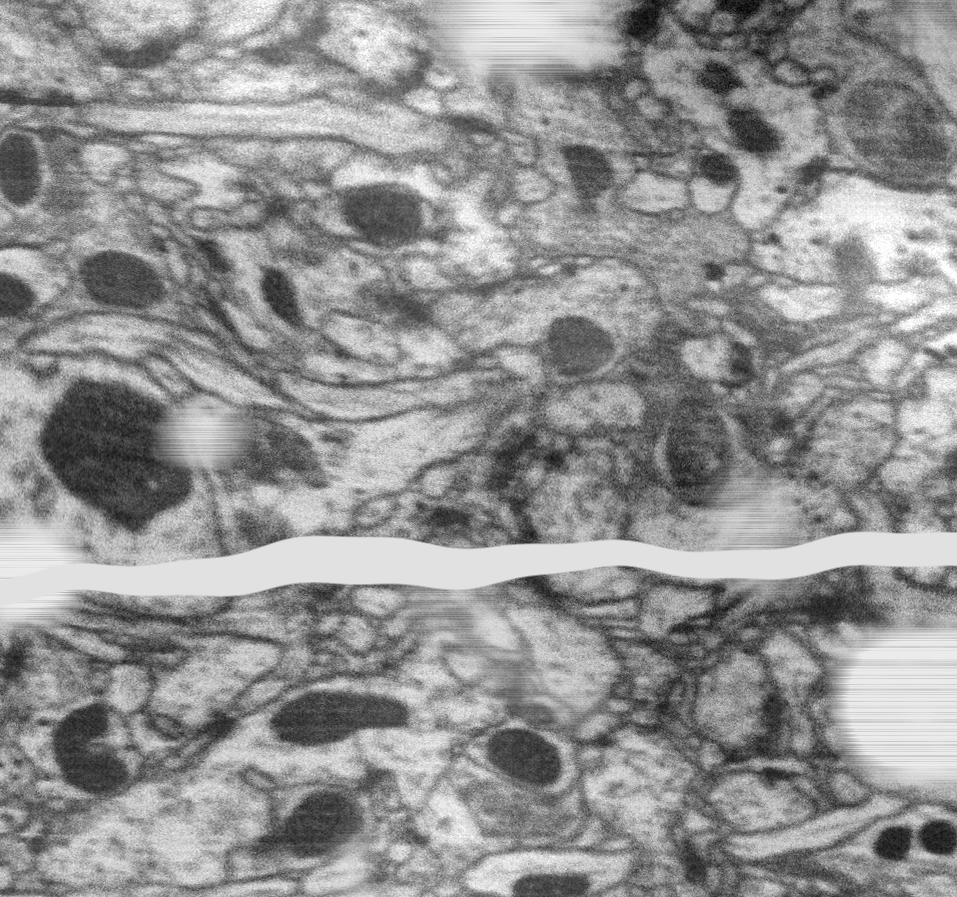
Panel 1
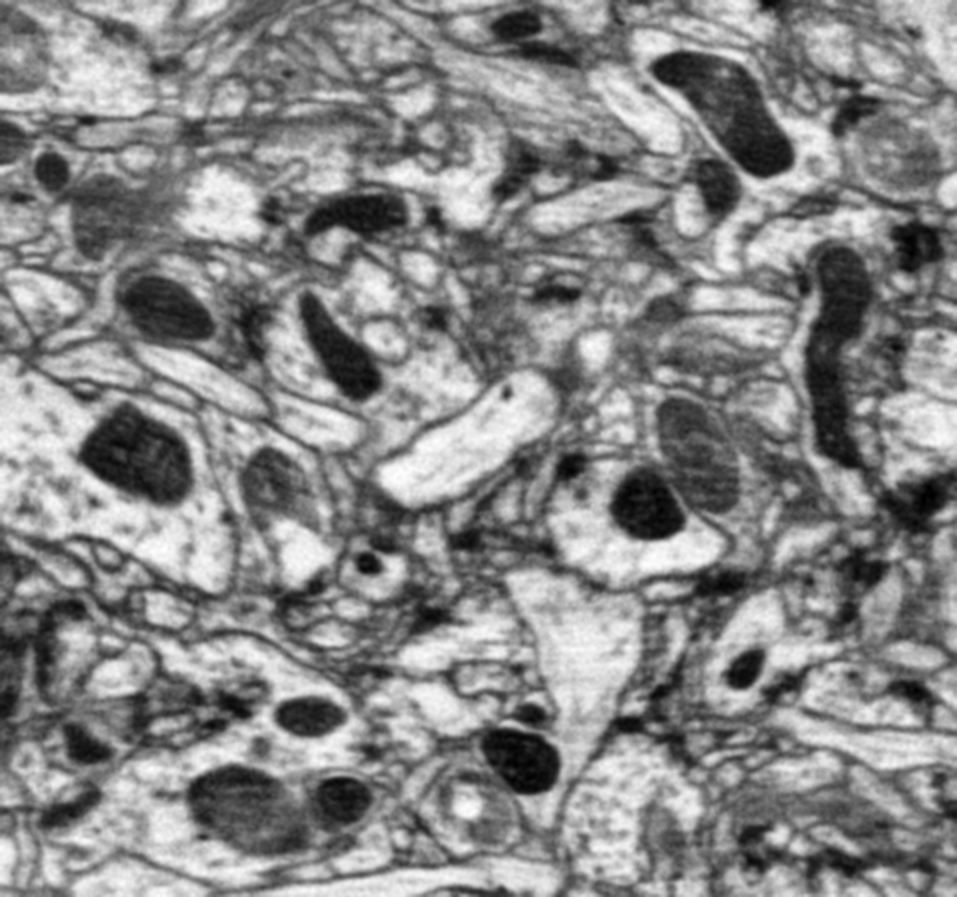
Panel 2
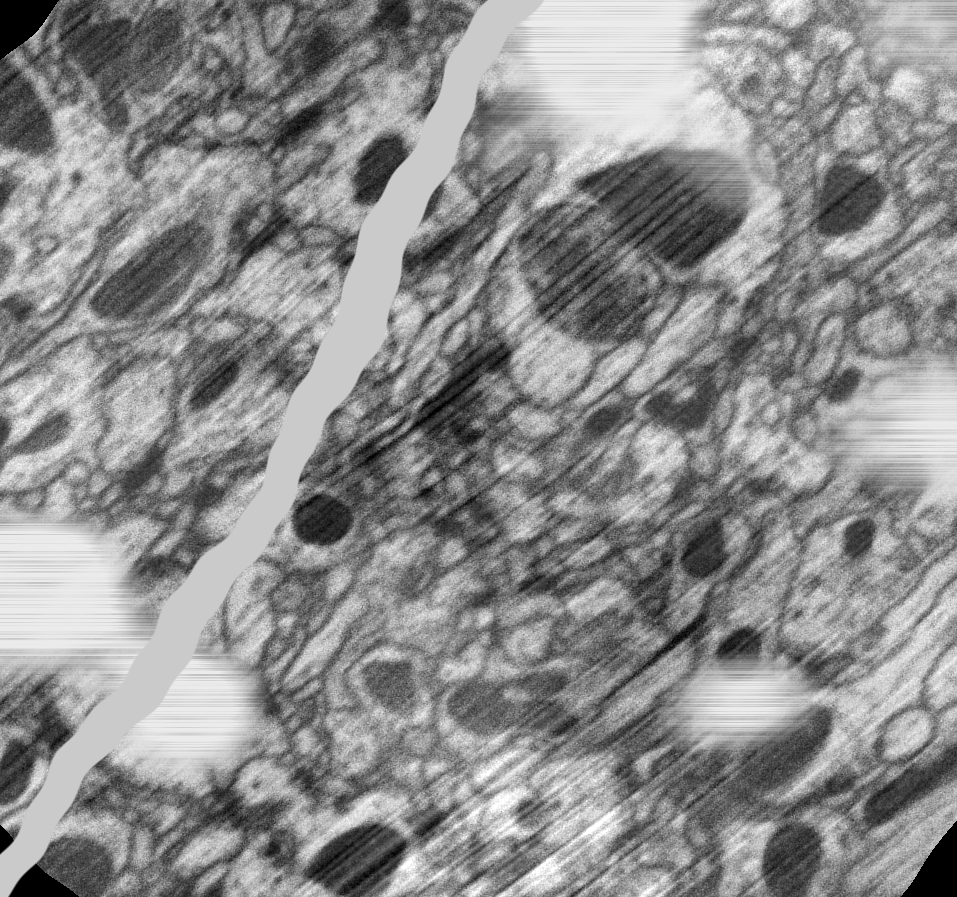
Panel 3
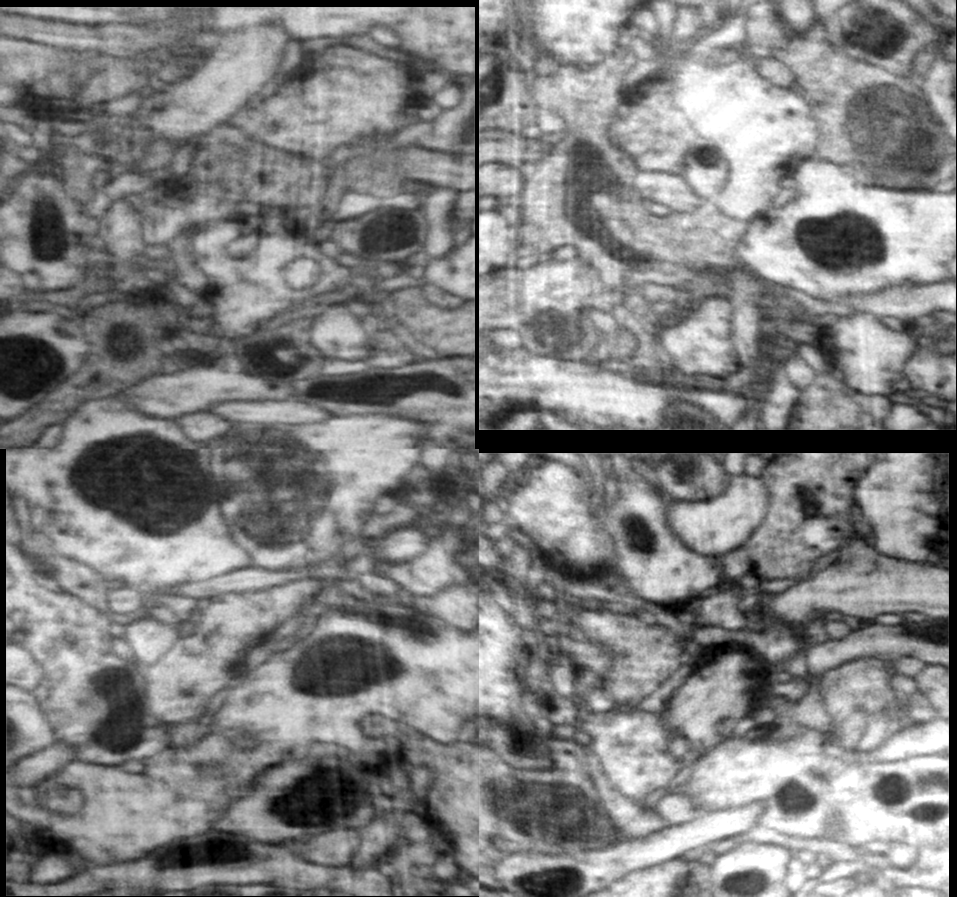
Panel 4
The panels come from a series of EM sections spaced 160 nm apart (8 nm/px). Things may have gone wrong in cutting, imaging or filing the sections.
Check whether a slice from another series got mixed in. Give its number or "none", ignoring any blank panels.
none

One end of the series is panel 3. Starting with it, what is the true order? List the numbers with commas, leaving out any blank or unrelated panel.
3, 4, 1, 2

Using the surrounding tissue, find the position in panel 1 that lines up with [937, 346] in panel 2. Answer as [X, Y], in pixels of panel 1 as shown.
[954, 340]

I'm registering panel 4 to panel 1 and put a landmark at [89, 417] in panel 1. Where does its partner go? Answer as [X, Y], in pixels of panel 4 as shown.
[104, 458]

